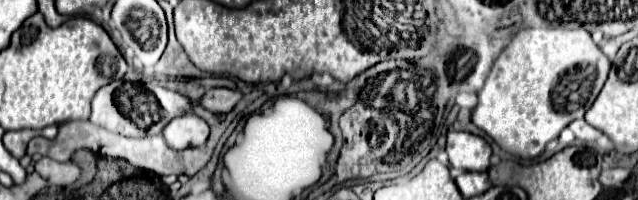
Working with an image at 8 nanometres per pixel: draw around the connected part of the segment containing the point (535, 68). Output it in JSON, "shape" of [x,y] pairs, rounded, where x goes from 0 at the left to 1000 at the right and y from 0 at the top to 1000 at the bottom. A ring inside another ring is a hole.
{"shape":[[[859,115],[842,125],[840,145],[815,145],[799,225],[781,275],[759,435],[749,455],[749,525],[740,555],[740,615],[765,665],[790,755],[818,795],[837,795],[890,615],[915,585],[950,415],[953,355],[956,295],[915,145],[878,145]]]}

